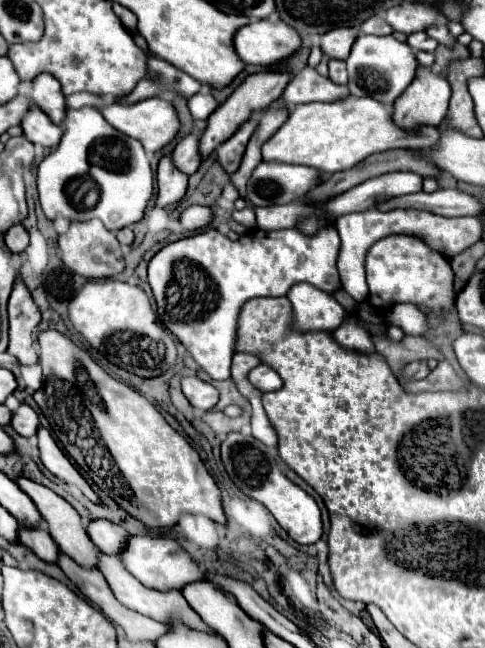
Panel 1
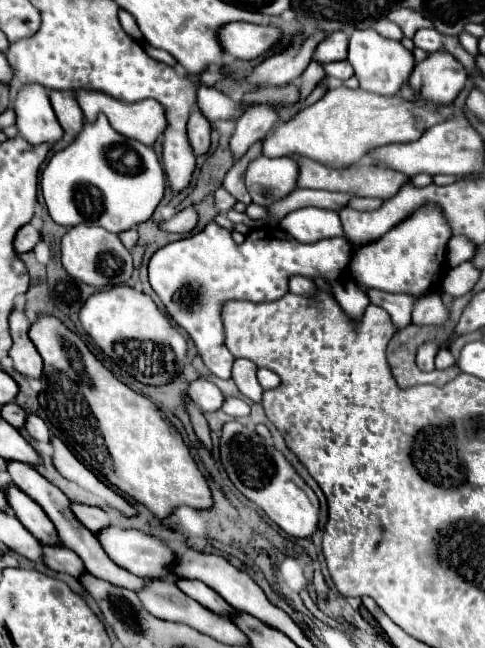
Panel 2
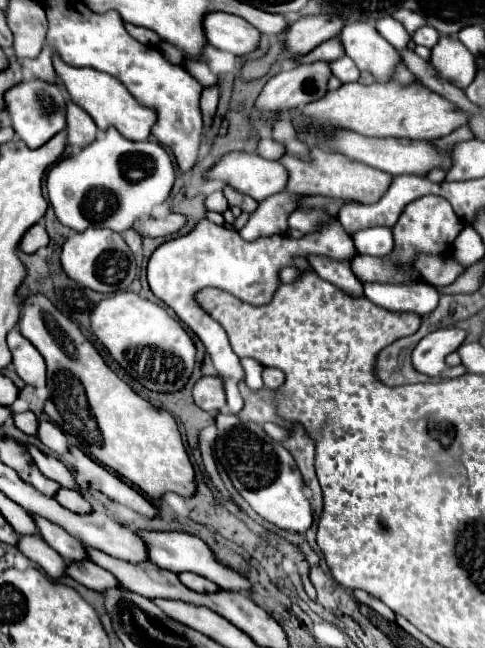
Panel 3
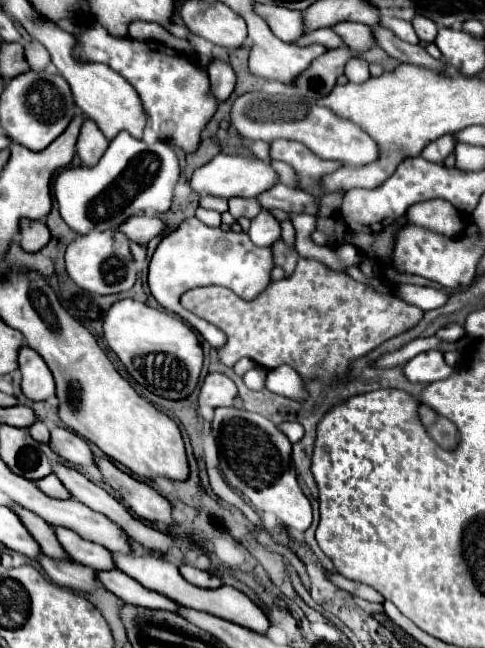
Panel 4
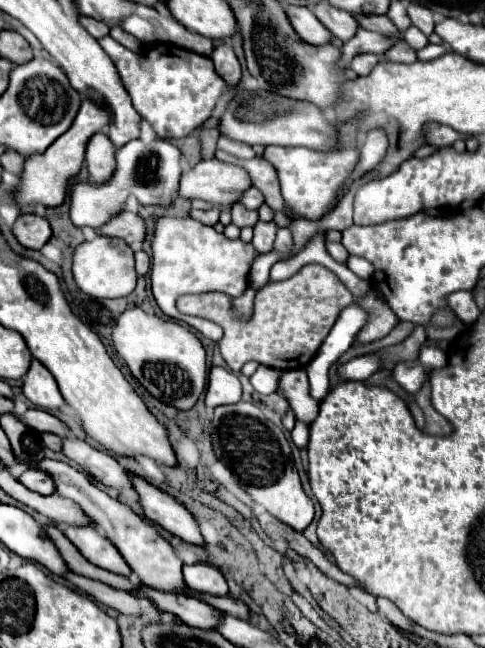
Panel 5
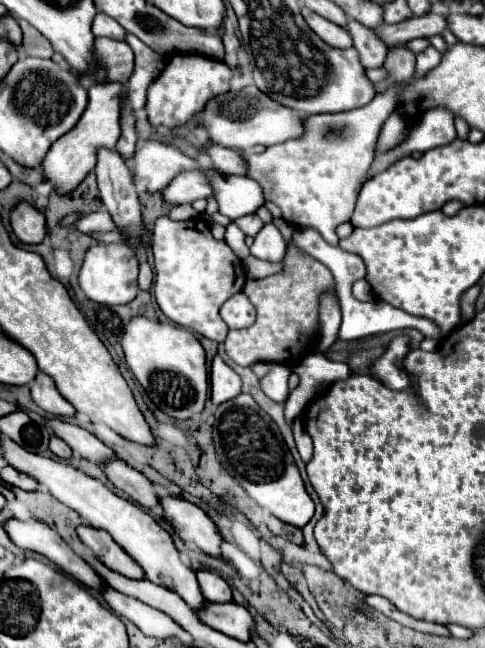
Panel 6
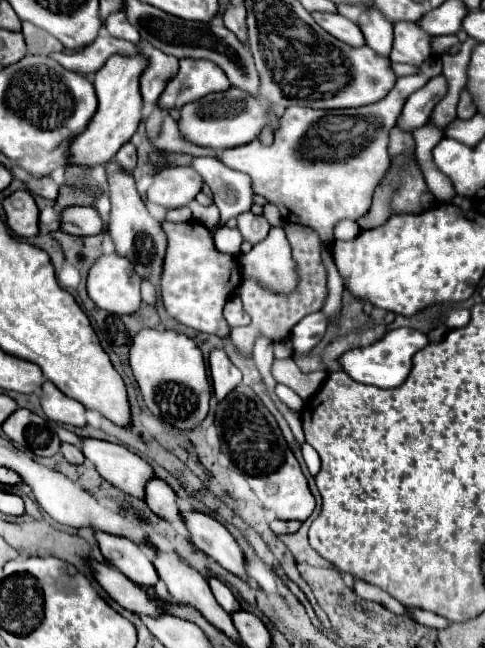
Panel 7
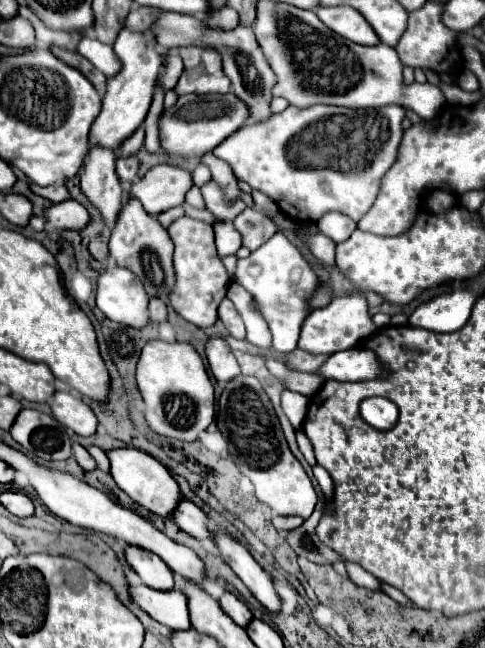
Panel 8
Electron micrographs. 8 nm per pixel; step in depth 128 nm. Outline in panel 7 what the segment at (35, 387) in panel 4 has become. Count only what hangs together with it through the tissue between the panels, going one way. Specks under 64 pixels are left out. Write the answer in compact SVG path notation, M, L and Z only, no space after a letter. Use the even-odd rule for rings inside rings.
M46 382L42 386L42 408L44 414L58 424L68 424L78 428L86 426L86 418L84 418L86 408L78 404L78 400L72 400L66 394L62 394L52 382Z

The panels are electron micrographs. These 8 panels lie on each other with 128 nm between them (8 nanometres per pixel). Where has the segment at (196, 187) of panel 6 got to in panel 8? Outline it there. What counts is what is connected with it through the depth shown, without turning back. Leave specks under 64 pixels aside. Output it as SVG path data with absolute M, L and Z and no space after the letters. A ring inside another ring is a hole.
M160 164L146 172L146 176L130 186L130 198L142 202L144 210L150 216L158 216L174 206L182 206L186 192L192 186L192 174L178 168Z

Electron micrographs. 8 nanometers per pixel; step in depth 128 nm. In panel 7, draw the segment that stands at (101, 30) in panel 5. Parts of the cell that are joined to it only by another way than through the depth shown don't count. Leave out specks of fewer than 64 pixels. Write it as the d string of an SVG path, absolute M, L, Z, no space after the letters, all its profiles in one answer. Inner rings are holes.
M124 12L110 14L108 20L106 20L106 24L104 24L104 32L110 34L110 36L114 36L114 38L122 38L122 40L128 40L128 42L134 42L134 44L140 42L138 30L126 20Z

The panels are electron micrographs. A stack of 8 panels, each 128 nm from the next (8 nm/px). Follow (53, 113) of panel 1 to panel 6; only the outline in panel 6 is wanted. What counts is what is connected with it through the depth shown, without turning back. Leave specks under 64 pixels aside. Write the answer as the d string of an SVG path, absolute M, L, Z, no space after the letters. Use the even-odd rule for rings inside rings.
M102 148L98 152L98 164L96 164L96 176L98 176L98 190L100 190L100 198L106 206L106 210L110 212L114 224L124 232L126 236L126 244L136 252L136 258L140 260L142 254L142 246L150 246L152 244L152 232L146 230L144 220L142 220L142 212L140 212L140 200L134 188L134 178L126 166L126 162L122 160L122 156L114 150L106 150Z

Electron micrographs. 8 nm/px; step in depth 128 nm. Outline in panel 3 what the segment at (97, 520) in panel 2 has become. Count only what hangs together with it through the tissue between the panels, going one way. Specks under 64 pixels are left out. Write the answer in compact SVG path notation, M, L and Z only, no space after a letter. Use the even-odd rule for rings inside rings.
M60 488L54 498L64 506L64 508L70 508L72 512L78 512L78 514L86 514L86 512L92 512L92 504L88 504L86 500L82 500L82 496L76 492L76 490L68 490L68 488Z

